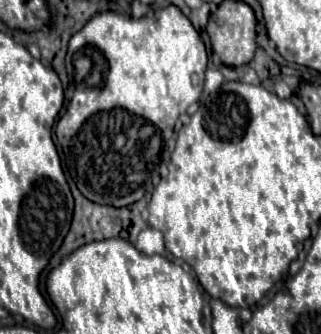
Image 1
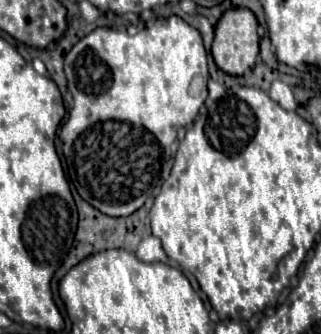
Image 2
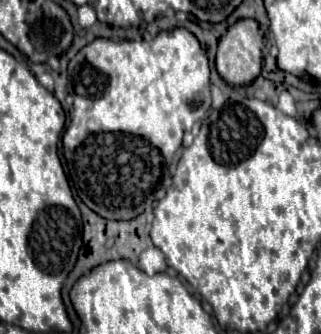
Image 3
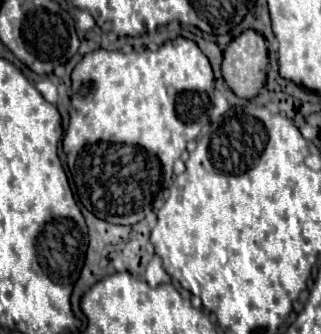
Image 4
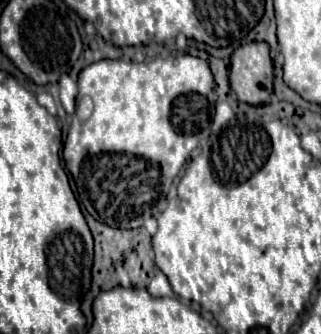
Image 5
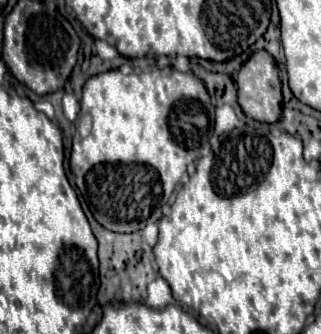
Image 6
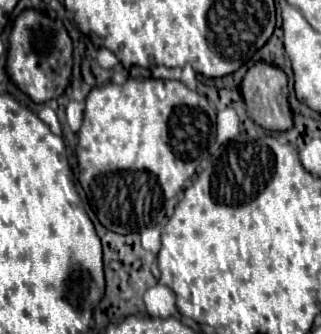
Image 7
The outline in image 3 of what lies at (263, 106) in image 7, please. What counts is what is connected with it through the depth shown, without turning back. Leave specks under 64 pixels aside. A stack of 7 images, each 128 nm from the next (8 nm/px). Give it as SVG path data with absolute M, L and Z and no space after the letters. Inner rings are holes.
M238 20L218 42L216 70L230 86L252 84L262 70L264 38L256 20Z

